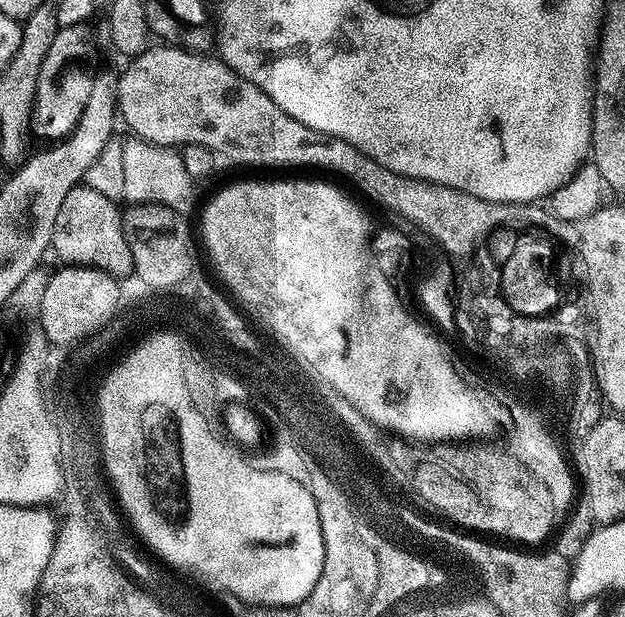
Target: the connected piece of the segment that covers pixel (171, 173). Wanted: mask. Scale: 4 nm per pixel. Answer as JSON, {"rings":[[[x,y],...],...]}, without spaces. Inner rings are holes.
{"rings":[[[131,137],[124,142],[121,152],[123,199],[128,204],[155,204],[178,212],[182,212],[183,207],[194,205],[196,184],[189,177],[189,173],[185,173],[182,160],[176,150],[158,147],[155,143],[147,143],[143,139]]]}

